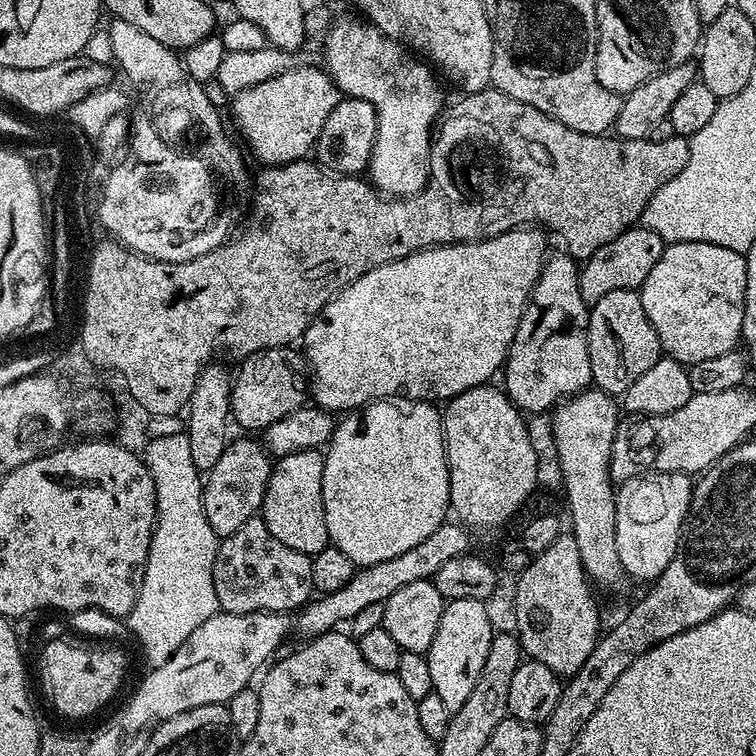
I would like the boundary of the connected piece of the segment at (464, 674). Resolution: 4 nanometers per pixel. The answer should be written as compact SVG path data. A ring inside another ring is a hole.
M474 598L447 601L442 622L438 622L438 634L434 634L434 642L430 642L426 653L431 691L436 692L446 705L446 710L453 713L462 710L466 698L470 698L474 682L478 682L482 674L486 654L490 654L494 627L492 628L492 620L488 617L488 607L485 601Z

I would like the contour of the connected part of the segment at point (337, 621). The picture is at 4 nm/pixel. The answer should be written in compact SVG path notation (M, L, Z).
M445 522L438 526L438 530L434 530L434 534L430 534L430 538L426 538L426 542L418 542L418 546L398 554L398 558L386 558L386 562L374 562L365 568L357 567L354 578L350 578L350 582L346 582L342 590L317 595L304 605L294 620L295 635L304 636L305 641L318 638L347 625L361 610L366 610L366 606L385 604L390 594L402 590L402 586L410 586L410 582L432 580L436 571L445 562L450 562L450 558L469 555L471 548L468 547L471 546L472 540L468 535L470 532L465 525L459 522Z

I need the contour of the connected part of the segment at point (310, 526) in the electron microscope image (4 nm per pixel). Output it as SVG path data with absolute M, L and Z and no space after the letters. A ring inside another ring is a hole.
M319 448L298 450L298 454L279 457L272 465L270 482L259 511L270 534L274 534L278 542L290 546L290 550L298 550L311 557L318 555L330 544L322 502L323 473L324 452Z

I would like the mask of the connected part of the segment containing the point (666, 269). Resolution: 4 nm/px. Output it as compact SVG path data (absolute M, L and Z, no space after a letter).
M678 242L665 247L662 258L654 262L654 270L646 274L646 282L638 290L642 298L642 310L646 310L646 318L650 318L650 326L654 326L658 334L663 355L687 366L718 358L718 354L733 351L741 343L748 277L744 258L743 252L735 252L726 246L714 246L710 242Z

